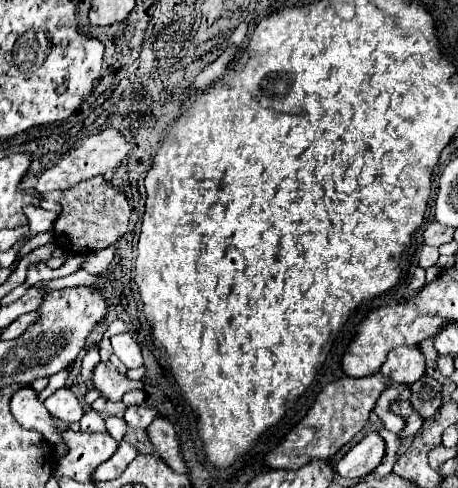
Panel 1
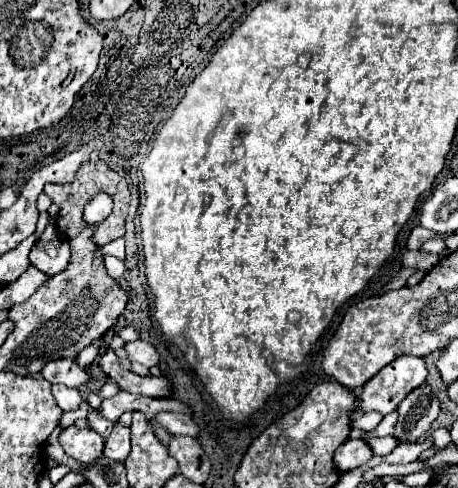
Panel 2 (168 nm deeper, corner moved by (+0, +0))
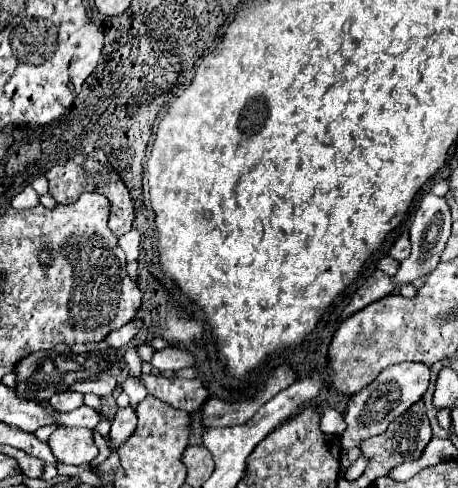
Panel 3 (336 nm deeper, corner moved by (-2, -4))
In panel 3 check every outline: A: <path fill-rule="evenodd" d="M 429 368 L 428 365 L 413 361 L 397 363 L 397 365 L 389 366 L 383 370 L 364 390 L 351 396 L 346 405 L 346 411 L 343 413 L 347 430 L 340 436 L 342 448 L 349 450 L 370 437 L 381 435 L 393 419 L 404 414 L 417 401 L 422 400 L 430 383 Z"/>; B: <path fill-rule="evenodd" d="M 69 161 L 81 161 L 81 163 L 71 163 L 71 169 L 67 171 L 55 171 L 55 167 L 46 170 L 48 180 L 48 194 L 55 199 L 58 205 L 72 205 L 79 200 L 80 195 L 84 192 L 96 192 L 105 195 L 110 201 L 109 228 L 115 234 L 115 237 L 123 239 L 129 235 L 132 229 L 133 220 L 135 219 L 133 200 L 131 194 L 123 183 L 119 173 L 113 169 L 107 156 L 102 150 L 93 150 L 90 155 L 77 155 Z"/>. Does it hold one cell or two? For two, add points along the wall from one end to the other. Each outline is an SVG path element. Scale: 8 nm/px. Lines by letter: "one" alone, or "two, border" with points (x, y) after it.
A: one
B: one

